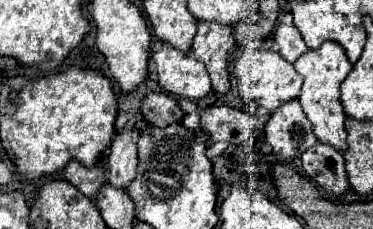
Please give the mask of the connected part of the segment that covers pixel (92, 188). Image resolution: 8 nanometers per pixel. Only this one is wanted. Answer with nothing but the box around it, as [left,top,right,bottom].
[63,160,107,200]

